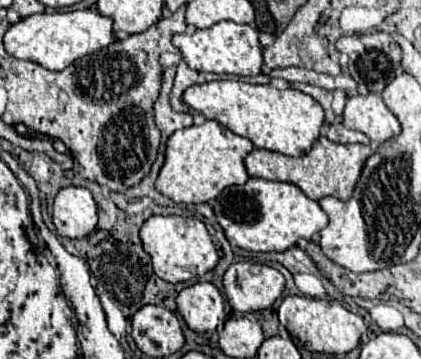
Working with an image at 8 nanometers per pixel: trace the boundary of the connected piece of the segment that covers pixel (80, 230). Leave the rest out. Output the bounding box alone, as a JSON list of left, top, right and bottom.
[53,188,97,238]

